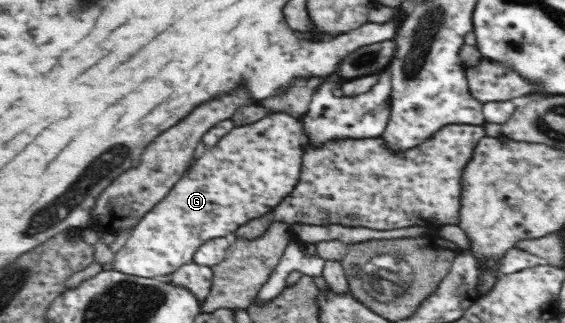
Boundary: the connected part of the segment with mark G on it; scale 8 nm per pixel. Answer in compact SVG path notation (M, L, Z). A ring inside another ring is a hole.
M273 112L251 125L234 127L217 144L197 153L197 160L180 177L180 181L137 221L126 243L113 253L110 263L112 269L140 278L169 277L182 265L193 262L195 251L205 241L230 237L241 225L265 215L283 197L287 197L299 182L303 145L307 139L301 118L283 112Z

